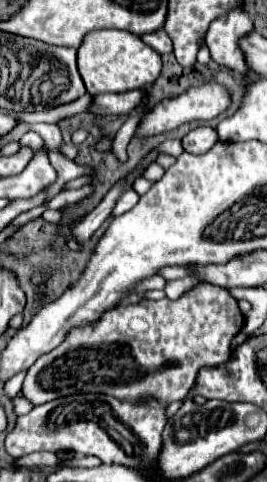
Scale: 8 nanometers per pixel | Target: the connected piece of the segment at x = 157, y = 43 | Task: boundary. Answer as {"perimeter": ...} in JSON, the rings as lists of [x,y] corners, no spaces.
{"perimeter":[[[159,28],[159,32],[151,32],[147,36],[141,36],[141,40],[151,46],[153,50],[157,50],[159,54],[167,54],[167,52],[173,52],[173,42],[171,38]]]}

